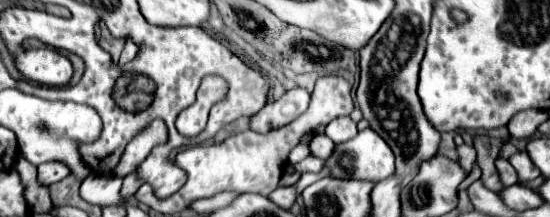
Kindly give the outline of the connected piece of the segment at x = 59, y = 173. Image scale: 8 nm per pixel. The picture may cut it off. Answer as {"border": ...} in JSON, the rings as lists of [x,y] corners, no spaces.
{"border":[[[48,161],[48,163],[38,165],[38,181],[42,185],[52,185],[56,181],[62,181],[68,175],[70,175],[68,165],[64,165],[60,161]]]}

